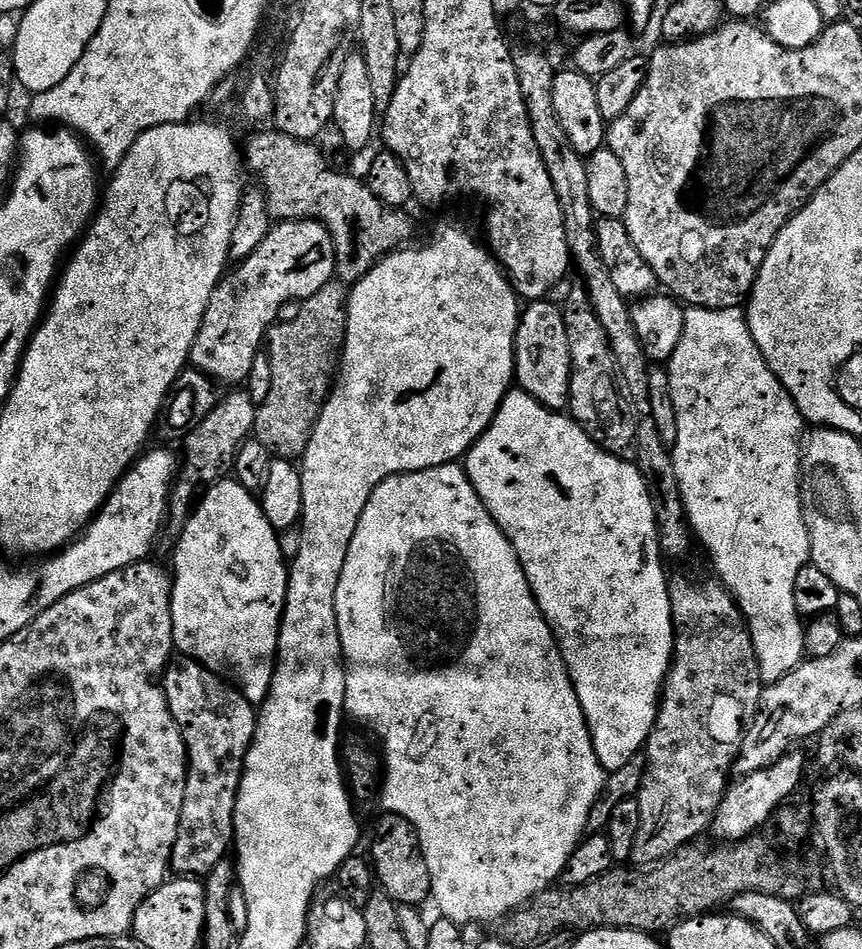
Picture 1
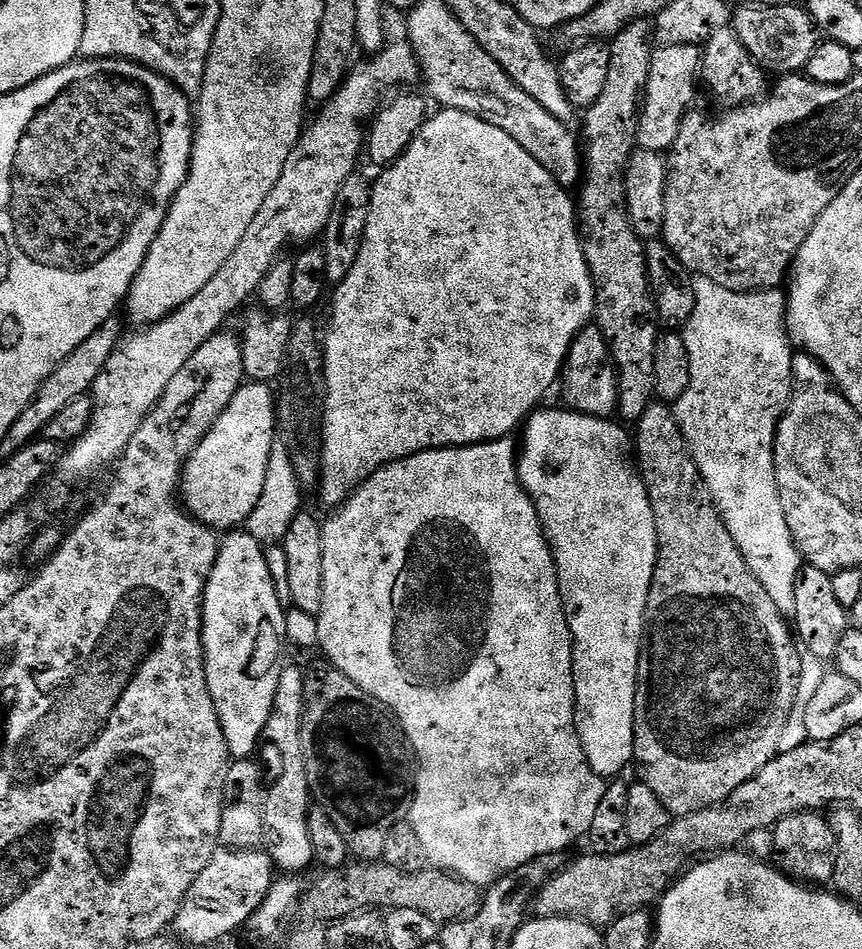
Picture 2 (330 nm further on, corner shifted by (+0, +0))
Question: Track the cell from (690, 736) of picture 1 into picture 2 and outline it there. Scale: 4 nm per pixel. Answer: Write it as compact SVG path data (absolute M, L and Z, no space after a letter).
M653 402L649 404L646 411L642 414L642 418L635 421L634 428L636 428L636 436L634 432L634 463L640 473L642 482L646 486L646 494L650 498L650 510L654 514L654 526L656 527L656 565L654 566L654 578L652 579L650 594L648 595L646 610L644 611L644 636L640 640L638 678L636 679L636 697L634 698L634 764L635 767L640 767L639 779L642 783L650 786L650 790L654 790L654 794L658 794L658 798L662 801L662 806L666 806L666 810L675 818L686 814L694 814L694 810L706 810L706 806L714 806L718 802L730 798L730 794L734 794L734 790L738 790L738 786L742 786L742 782L750 782L750 778L754 778L754 774L758 774L758 770L762 770L762 766L766 766L778 755L778 737L782 734L782 730L790 718L790 710L794 706L794 698L796 697L796 687L800 677L801 649L798 647L797 639L790 631L786 617L778 610L778 606L774 606L774 601L770 599L770 594L766 594L766 589L762 587L762 582L758 582L758 578L754 578L750 566L746 566L746 558L742 558L742 550L738 550L734 538L730 538L730 530L726 530L726 526L710 498L710 490L706 486L706 482L702 478L694 458L688 453L688 444L684 441L684 435L676 421L675 411L667 403Z

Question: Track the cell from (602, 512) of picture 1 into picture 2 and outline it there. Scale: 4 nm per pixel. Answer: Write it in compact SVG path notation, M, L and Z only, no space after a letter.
M544 408L532 413L528 417L526 423L523 425L522 433L524 432L524 444L522 440L522 447L518 452L518 467L520 470L520 485L528 491L528 496L536 507L536 513L540 519L541 526L544 527L544 536L548 540L548 545L552 548L552 557L556 563L556 573L558 574L558 586L560 587L560 597L562 598L562 606L566 614L566 622L570 626L570 634L572 635L572 661L574 662L574 690L576 691L576 729L578 730L578 738L582 742L582 750L586 754L586 758L590 762L590 766L594 770L594 774L603 776L605 778L616 778L620 771L623 770L627 764L631 765L634 760L634 698L636 697L636 679L638 678L638 658L640 657L640 640L644 636L644 611L646 610L646 602L650 594L650 586L654 578L654 566L656 565L656 527L654 526L654 514L650 510L650 498L646 494L646 486L642 482L640 473L634 463L634 444L628 436L619 428L619 423L613 422L608 418L601 418L599 416L583 416L581 412L574 412L560 408Z

